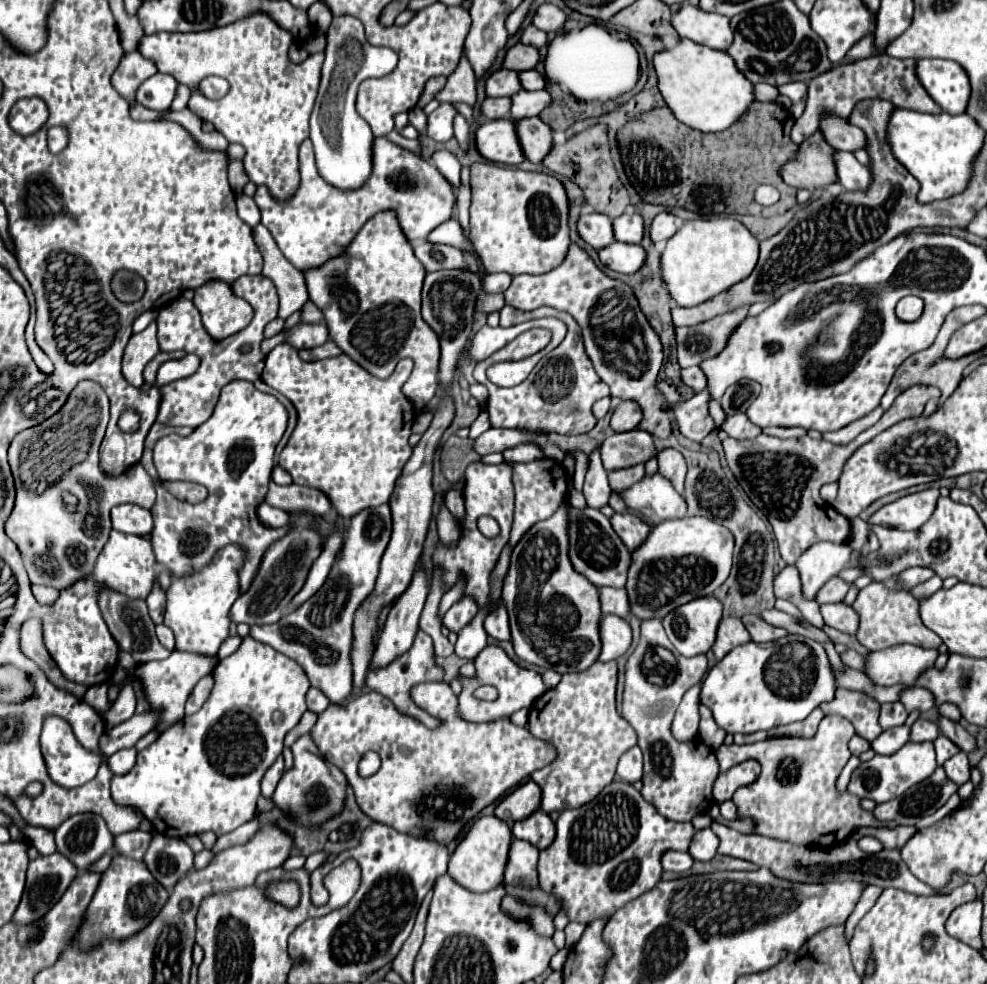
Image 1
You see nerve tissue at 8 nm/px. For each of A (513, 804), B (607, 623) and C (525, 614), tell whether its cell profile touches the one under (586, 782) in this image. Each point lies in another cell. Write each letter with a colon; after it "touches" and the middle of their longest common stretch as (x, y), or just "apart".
A: touches (539, 788)
B: touches (606, 661)
C: touches (579, 669)

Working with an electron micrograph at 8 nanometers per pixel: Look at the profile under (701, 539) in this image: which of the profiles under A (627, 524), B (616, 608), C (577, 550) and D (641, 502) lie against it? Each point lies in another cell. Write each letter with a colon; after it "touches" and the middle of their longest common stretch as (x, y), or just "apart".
A: touches (644, 540)
B: touches (628, 600)
C: touches (627, 569)
D: touches (669, 518)

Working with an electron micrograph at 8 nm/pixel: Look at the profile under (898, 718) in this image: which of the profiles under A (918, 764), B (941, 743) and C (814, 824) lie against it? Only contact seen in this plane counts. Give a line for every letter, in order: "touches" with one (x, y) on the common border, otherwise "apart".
A: apart
B: apart
C: apart

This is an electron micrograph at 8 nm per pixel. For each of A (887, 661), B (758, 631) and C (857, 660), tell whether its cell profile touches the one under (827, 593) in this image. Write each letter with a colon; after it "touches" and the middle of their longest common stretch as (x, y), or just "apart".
A: apart
B: apart
C: apart

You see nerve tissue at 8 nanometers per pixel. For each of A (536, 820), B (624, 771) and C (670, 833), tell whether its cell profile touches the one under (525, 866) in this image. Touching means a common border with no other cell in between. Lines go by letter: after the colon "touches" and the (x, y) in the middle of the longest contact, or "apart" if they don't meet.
A: touches (527, 842)
B: apart
C: touches (536, 867)

